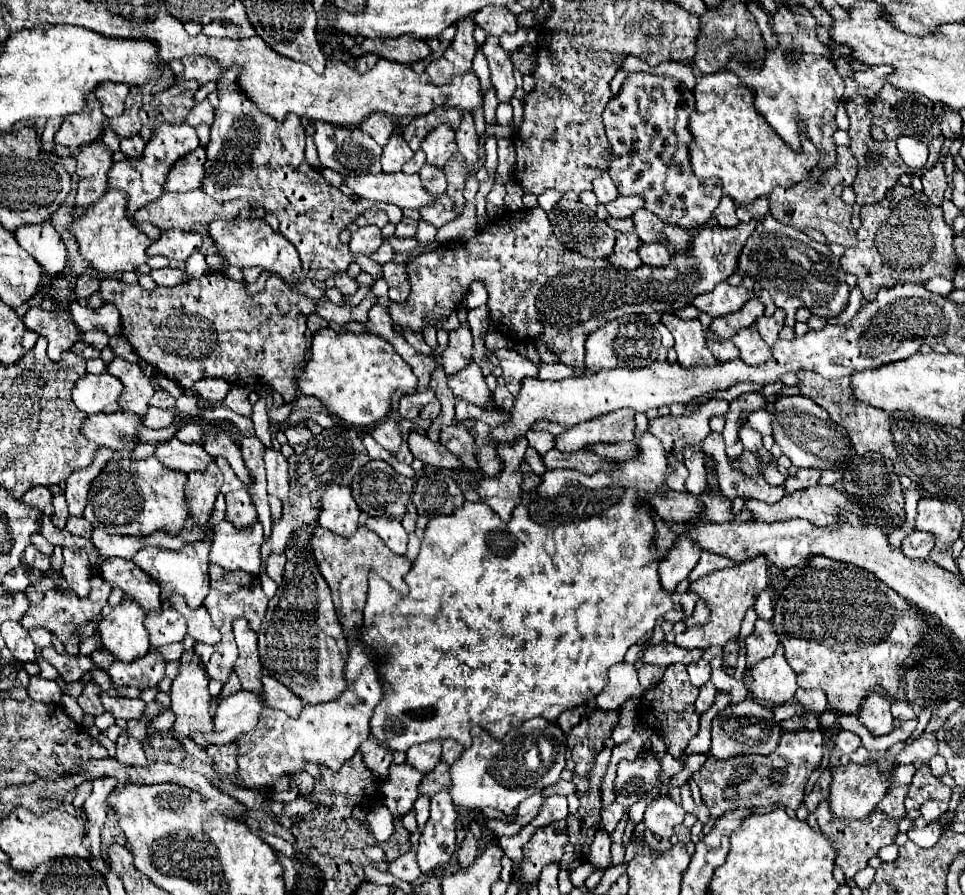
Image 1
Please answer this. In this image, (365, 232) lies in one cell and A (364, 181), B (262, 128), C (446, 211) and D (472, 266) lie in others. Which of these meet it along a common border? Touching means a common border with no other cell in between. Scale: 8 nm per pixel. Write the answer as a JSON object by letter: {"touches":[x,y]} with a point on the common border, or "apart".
{"A":"apart","B":{"touches":[350,251]},"C":"apart","D":"apart"}

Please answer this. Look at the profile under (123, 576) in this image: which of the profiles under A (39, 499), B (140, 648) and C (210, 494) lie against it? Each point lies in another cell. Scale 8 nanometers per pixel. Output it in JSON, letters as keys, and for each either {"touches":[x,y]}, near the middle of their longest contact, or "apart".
{"A":"apart","B":{"touches":[136,604]},"C":"apart"}

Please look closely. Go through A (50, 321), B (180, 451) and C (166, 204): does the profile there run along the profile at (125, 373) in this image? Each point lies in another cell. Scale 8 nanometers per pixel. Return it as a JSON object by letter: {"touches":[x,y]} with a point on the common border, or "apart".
{"A":"apart","B":"apart","C":"apart"}

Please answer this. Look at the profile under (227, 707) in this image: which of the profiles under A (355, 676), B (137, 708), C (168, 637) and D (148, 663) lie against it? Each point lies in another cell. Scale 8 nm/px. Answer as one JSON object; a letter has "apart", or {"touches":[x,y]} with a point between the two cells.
{"A":{"touches":[252,729]},"B":"apart","C":"apart","D":"apart"}

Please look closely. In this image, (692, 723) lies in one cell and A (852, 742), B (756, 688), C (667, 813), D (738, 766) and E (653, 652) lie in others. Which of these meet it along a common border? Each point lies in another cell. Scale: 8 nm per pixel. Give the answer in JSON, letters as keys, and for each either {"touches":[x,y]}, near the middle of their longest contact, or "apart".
{"A":"apart","B":"apart","C":"apart","D":"apart","E":{"touches":[676,663]}}

